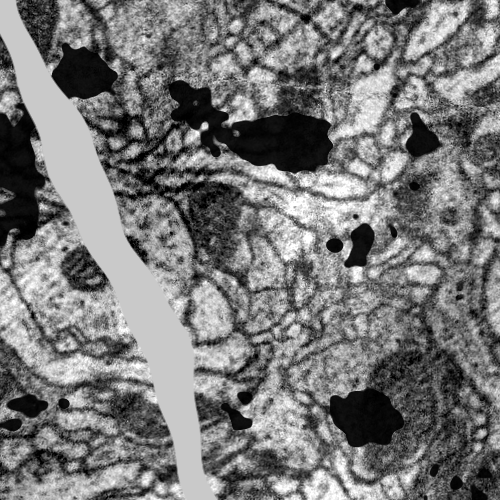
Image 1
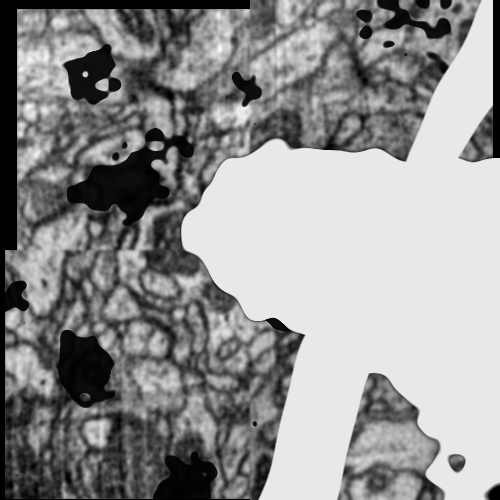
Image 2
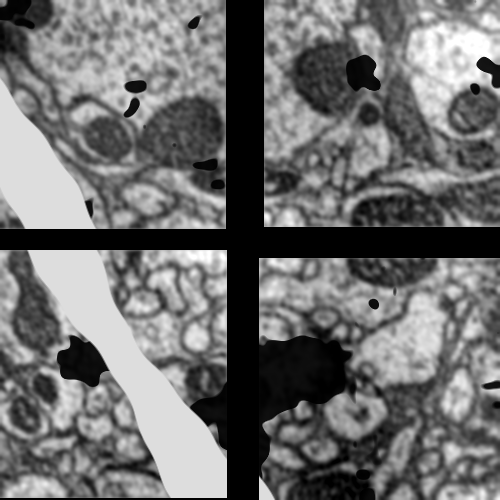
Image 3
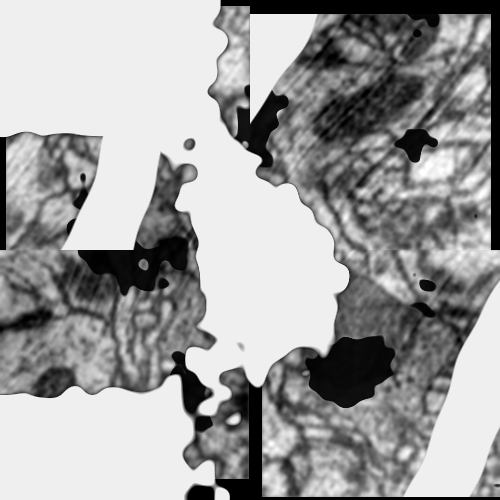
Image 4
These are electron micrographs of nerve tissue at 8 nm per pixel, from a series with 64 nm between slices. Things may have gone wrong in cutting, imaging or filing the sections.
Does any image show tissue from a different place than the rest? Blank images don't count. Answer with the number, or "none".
3

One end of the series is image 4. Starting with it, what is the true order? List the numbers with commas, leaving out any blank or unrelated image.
4, 1, 2

